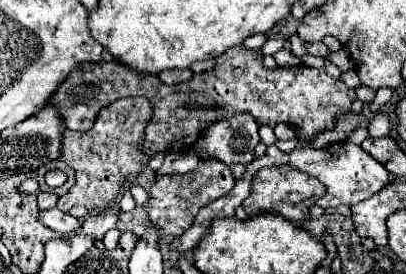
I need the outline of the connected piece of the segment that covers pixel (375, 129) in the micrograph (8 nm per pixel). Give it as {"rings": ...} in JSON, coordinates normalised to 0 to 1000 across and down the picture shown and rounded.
{"rings":[[[941,412],[921,420],[921,434],[911,442],[906,456],[906,478],[916,500],[941,500],[941,493],[956,493],[961,485],[961,434]]]}

